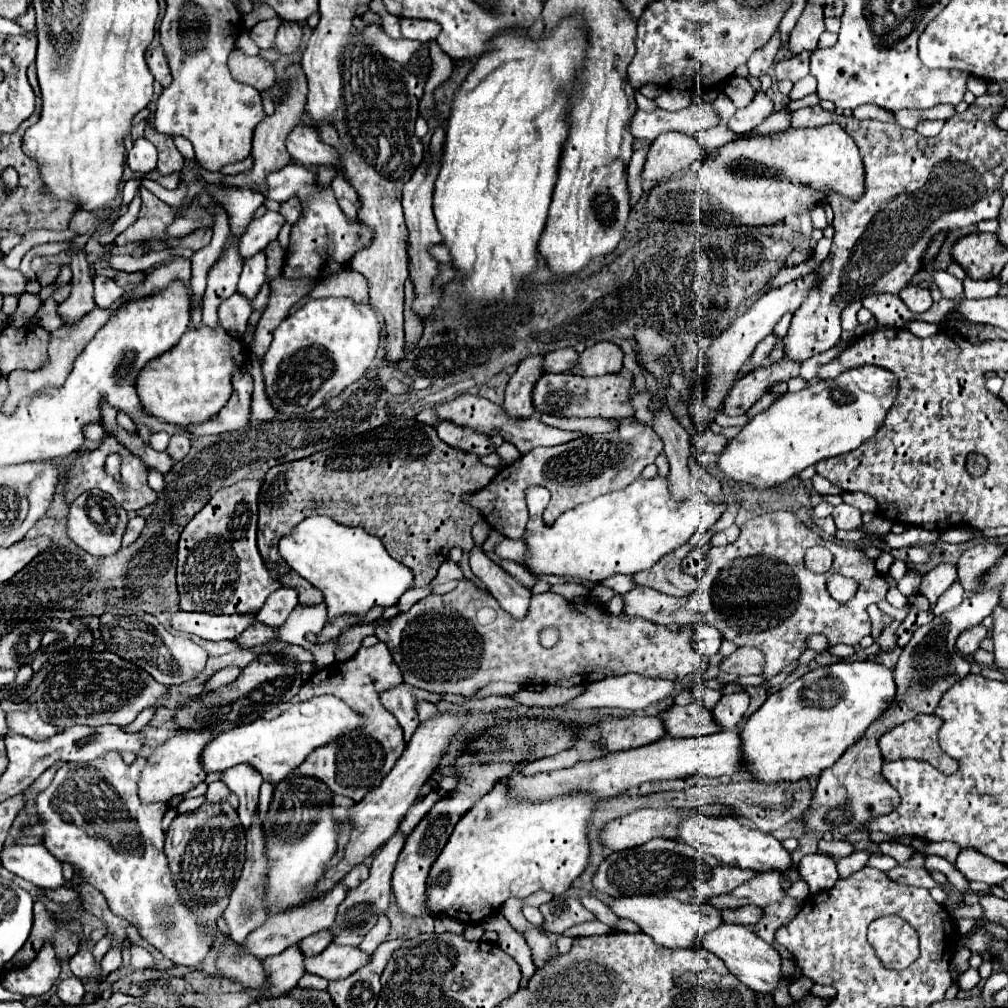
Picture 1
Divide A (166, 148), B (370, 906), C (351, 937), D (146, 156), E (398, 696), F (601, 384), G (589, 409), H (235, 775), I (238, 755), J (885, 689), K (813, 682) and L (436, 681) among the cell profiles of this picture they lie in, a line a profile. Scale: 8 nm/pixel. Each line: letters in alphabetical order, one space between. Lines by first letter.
A
B C
D
E
F G
H
I
J K
L

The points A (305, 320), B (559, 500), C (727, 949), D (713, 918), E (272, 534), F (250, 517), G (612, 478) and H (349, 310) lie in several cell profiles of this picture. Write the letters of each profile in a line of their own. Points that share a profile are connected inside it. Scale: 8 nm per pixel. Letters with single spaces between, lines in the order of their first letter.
A H
B G
C
D
E
F

